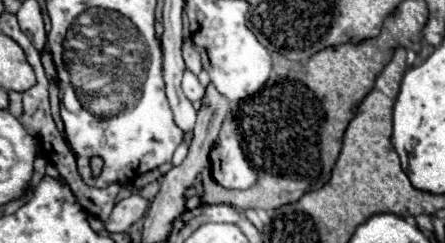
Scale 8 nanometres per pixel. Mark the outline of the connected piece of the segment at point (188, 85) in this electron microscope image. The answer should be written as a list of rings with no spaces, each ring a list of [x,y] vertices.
[[[187,70],[183,74],[183,92],[189,100],[201,100],[201,96],[203,96],[203,86],[191,70]]]

